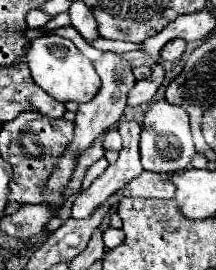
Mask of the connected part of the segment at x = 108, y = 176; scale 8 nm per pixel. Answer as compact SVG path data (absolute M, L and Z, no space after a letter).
M135 120L121 122L117 126L121 138L123 138L123 148L119 152L119 160L111 164L103 176L99 176L85 192L79 192L77 200L71 206L71 216L73 218L85 218L91 216L91 212L103 204L111 194L121 190L127 182L137 178L143 168L141 168L141 158L139 158L139 132L141 124Z

